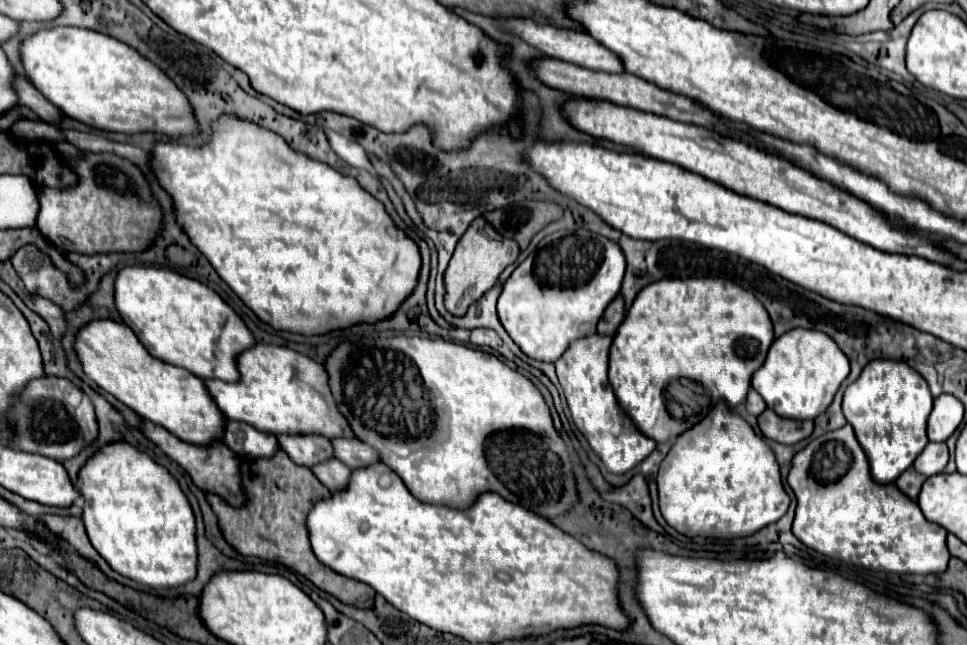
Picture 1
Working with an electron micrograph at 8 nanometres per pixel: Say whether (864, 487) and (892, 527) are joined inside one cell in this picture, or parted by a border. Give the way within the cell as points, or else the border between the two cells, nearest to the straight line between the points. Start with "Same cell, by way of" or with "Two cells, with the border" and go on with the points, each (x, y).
Same cell, by way of (869, 489), (878, 520), (885, 522)

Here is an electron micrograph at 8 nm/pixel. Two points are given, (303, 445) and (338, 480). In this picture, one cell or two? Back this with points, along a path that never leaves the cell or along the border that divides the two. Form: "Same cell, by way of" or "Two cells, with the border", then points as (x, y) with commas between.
Two cells, with the border (312, 469), (315, 466), (317, 466), (317, 464), (328, 462), (329, 460), (332, 460), (335, 457)

